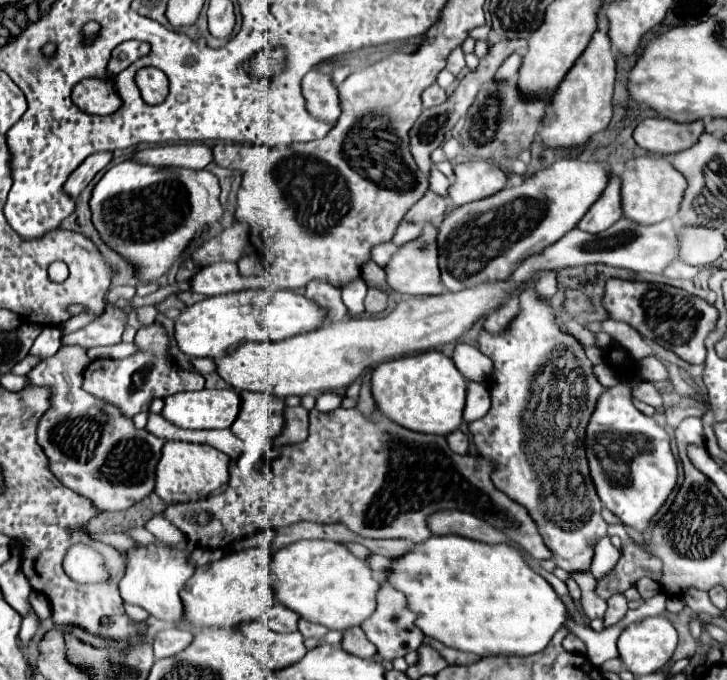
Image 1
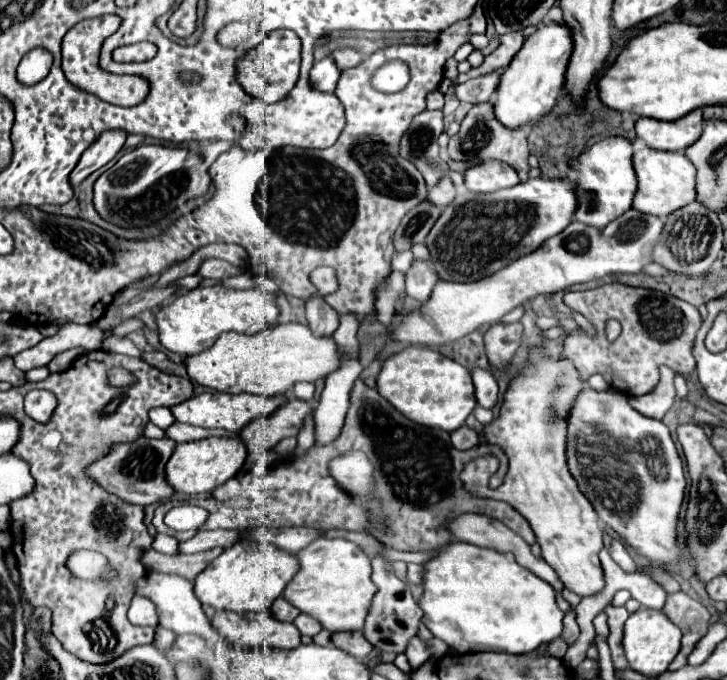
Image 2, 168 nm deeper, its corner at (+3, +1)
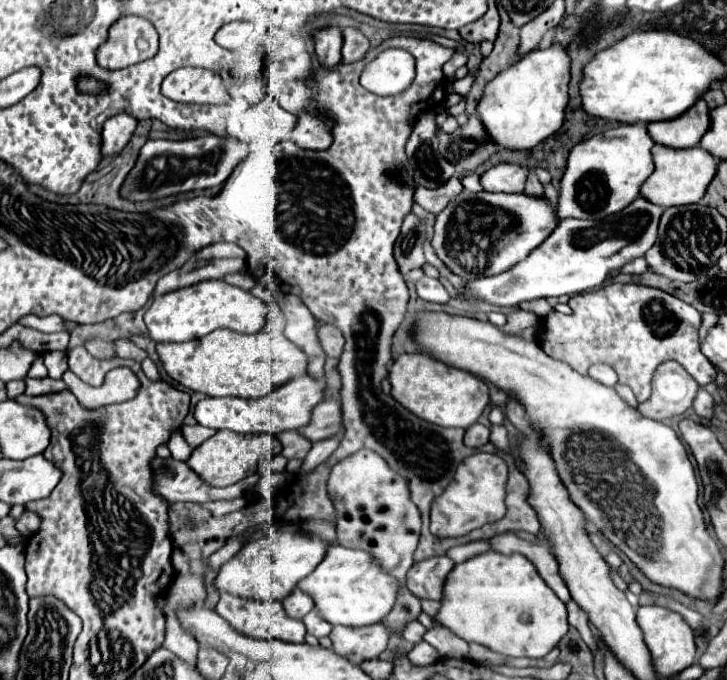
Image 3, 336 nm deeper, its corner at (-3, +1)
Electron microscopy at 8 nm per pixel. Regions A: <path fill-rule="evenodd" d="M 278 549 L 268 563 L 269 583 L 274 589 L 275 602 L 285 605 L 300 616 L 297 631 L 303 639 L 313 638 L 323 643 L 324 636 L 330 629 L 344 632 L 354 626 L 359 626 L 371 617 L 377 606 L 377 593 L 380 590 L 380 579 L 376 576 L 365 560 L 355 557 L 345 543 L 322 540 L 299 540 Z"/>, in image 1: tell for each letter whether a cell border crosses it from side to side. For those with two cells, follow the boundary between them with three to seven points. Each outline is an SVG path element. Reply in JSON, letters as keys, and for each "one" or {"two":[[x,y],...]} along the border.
{"A":{"two":[[300,618],[306,618],[312,622],[322,624],[329,629]]}}

